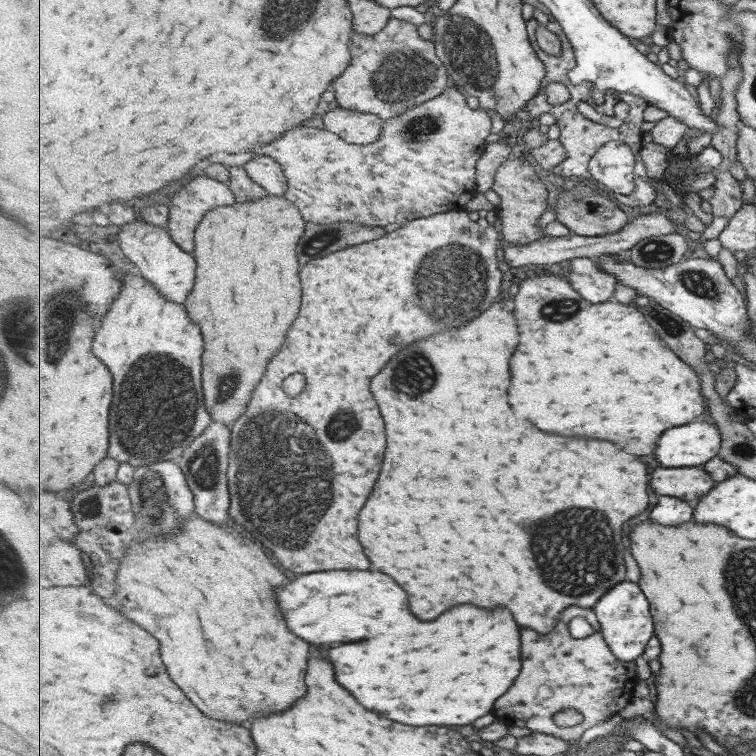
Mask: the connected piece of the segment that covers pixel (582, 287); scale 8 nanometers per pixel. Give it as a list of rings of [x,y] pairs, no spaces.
[[[581,257],[571,260],[568,278],[575,290],[591,303],[608,303],[616,296],[616,276],[605,272],[595,259]]]

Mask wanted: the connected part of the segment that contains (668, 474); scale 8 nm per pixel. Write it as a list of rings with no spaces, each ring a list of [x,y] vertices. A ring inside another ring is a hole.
[[[705,466],[683,468],[657,468],[653,472],[653,488],[661,496],[677,496],[693,506],[702,496],[711,492],[717,482]]]

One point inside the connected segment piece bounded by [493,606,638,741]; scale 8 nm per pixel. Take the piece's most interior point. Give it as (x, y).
(561, 672)

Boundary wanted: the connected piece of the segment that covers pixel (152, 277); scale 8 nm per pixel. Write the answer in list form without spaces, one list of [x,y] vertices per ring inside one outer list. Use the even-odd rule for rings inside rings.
[[[141,218],[133,220],[118,229],[118,242],[122,252],[137,266],[140,274],[147,278],[153,286],[175,304],[185,304],[192,294],[197,274],[197,260],[193,253],[185,252],[184,248],[172,239],[168,228],[159,228]]]

